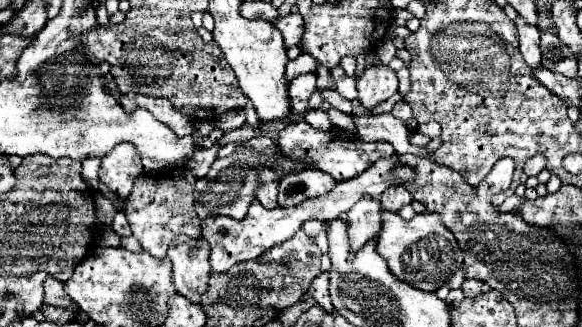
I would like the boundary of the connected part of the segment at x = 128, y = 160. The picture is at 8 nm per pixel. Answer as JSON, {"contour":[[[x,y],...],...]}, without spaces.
{"contour":[[[121,143],[101,159],[99,179],[117,197],[127,199],[133,189],[133,181],[141,175],[141,171],[141,161],[137,161],[137,151],[133,145]]]}

